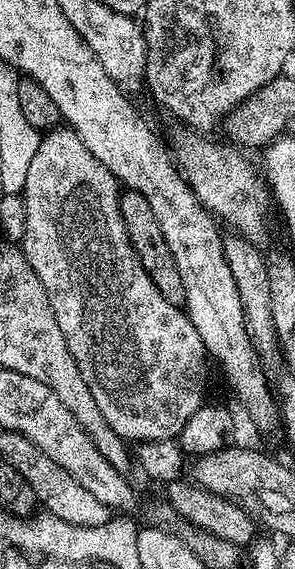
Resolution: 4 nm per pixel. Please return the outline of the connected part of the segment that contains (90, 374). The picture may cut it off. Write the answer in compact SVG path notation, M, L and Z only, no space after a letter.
M58 126L48 131L42 135L39 150L35 150L31 170L27 170L23 193L26 229L19 247L31 270L39 274L47 298L51 298L51 310L55 310L55 322L63 330L67 350L71 350L83 382L87 382L95 406L107 418L107 426L126 442L171 440L180 437L187 418L206 399L207 353L203 338L191 326L188 315L178 305L167 302L155 282L151 282L147 270L143 270L137 251L127 238L123 214L119 212L122 191L111 170L83 146L72 128Z

